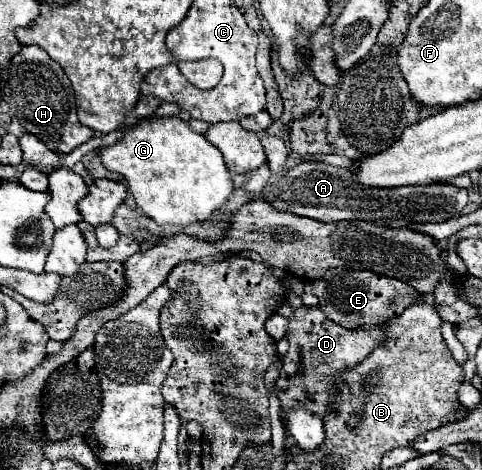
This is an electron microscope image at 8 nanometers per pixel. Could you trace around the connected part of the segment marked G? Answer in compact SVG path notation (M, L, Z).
M152 115L148 119L140 119L124 131L120 141L100 151L100 161L108 171L116 171L128 181L128 189L132 191L136 205L158 225L190 225L194 221L208 221L234 191L222 153L206 141L204 135L194 133L192 127L180 117Z

